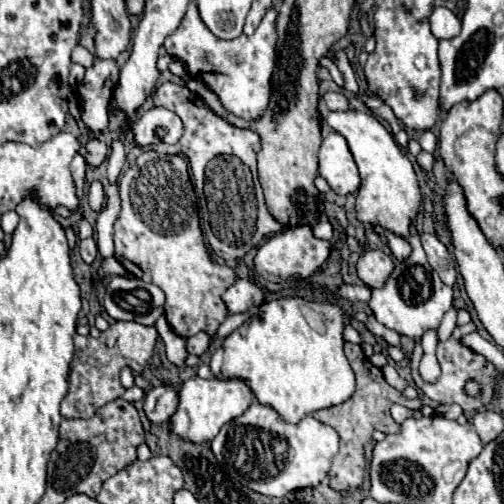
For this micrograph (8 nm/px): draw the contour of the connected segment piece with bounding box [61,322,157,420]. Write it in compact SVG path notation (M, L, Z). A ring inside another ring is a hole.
M115 322L109 330L101 332L99 338L75 334L75 356L71 362L69 394L61 404L63 418L91 418L93 412L107 402L113 402L123 396L125 388L119 382L121 368L129 366L133 372L141 372L155 348L157 330L153 326L141 326L137 322Z

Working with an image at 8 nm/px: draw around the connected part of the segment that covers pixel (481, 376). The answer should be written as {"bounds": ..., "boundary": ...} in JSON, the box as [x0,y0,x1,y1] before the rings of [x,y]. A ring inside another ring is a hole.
{"bounds":[411,322,503,410],"boundary":[[[469,322],[469,324],[463,324],[463,326],[457,326],[451,334],[451,338],[447,342],[439,342],[437,346],[437,358],[439,358],[439,364],[441,364],[441,378],[435,382],[435,384],[427,384],[419,372],[417,372],[417,366],[419,366],[419,360],[423,356],[423,350],[421,350],[421,342],[417,340],[415,342],[415,348],[413,348],[413,356],[411,356],[411,374],[413,374],[413,380],[415,384],[419,386],[419,390],[423,390],[425,396],[429,396],[431,400],[439,402],[439,404],[459,404],[463,410],[479,410],[487,404],[491,404],[491,400],[495,398],[495,380],[503,376],[503,372],[499,372],[485,356],[477,354],[475,350],[471,350],[469,346],[463,344],[463,336],[465,334],[471,334],[471,332],[477,332],[477,326],[475,322]],[[469,378],[475,378],[477,382],[481,382],[483,386],[483,396],[481,398],[471,398],[467,394],[459,394],[459,390],[465,386],[465,382]]]}

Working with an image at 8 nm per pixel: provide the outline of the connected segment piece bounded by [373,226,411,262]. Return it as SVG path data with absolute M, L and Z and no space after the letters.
M373 226L373 232L387 238L389 248L391 248L393 256L395 256L399 262L403 262L405 258L409 258L409 254L411 254L411 244L409 244L407 238L397 236L397 234L393 234L391 230L385 230L385 228L381 228L381 226Z

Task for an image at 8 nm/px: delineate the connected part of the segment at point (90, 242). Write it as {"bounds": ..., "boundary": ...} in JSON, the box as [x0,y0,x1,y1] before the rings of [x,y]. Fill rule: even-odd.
{"bounds":[79,238,99,264],"boundary":[[[93,238],[81,240],[81,244],[79,244],[79,254],[81,254],[81,258],[83,258],[87,264],[93,264],[93,260],[95,260],[97,254],[99,254],[95,240],[93,240]]]}

